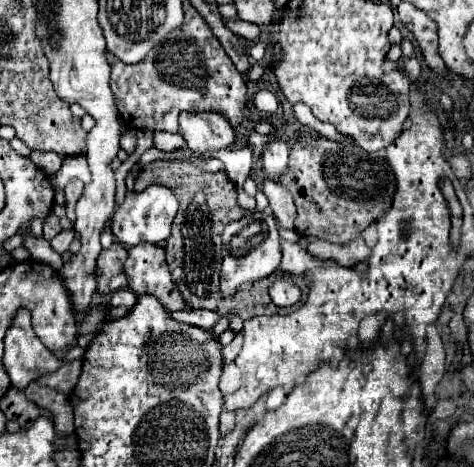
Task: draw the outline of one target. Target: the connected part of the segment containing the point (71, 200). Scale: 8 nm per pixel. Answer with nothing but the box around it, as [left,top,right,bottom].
[65,180,83,224]

